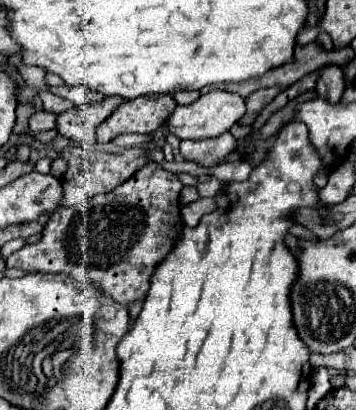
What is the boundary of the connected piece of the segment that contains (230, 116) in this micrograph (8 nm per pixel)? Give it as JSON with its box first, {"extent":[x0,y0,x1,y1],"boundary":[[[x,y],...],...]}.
{"extent":[166,90,246,140],"boundary":[[[212,90],[208,94],[202,94],[196,102],[186,104],[186,106],[176,106],[172,116],[166,122],[168,134],[178,136],[180,140],[206,140],[206,138],[216,138],[230,130],[232,124],[236,124],[242,114],[246,112],[244,108],[244,98],[238,94],[230,94],[224,90]]]}

